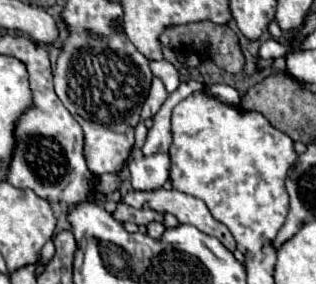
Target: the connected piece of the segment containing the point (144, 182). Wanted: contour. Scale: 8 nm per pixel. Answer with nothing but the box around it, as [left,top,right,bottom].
[129,153,169,191]

